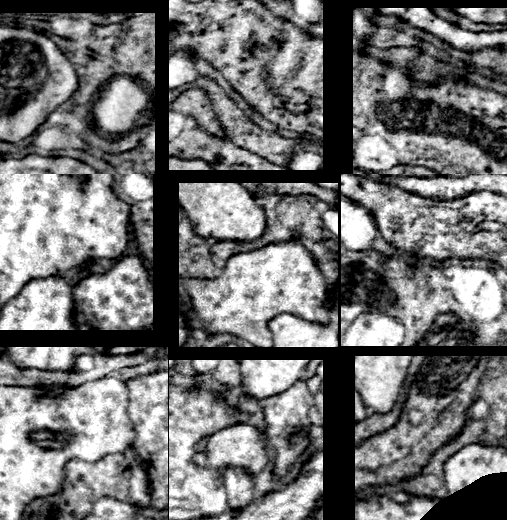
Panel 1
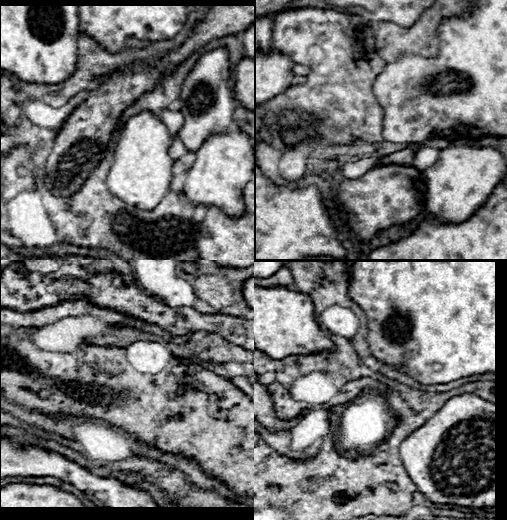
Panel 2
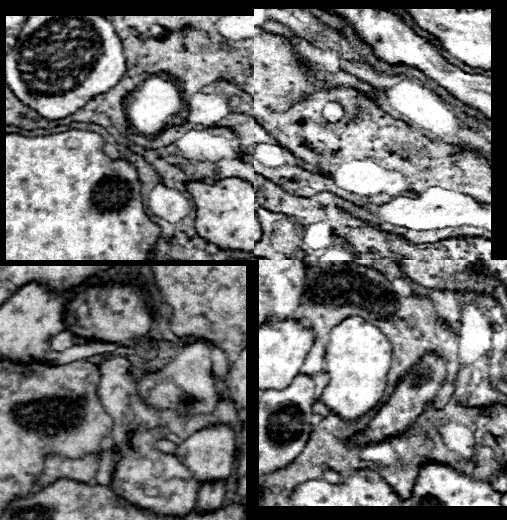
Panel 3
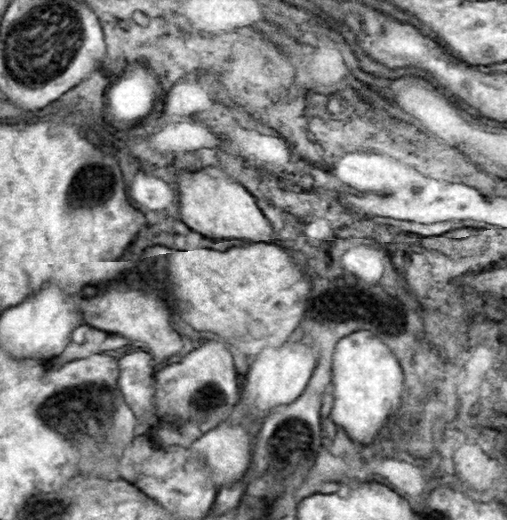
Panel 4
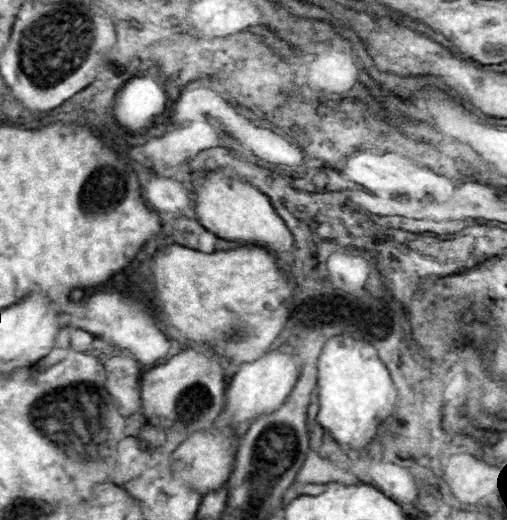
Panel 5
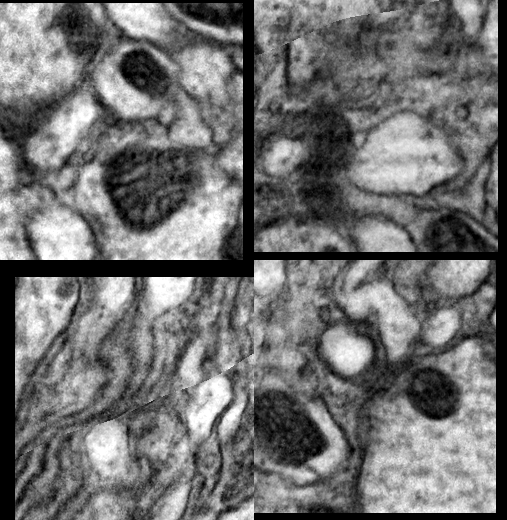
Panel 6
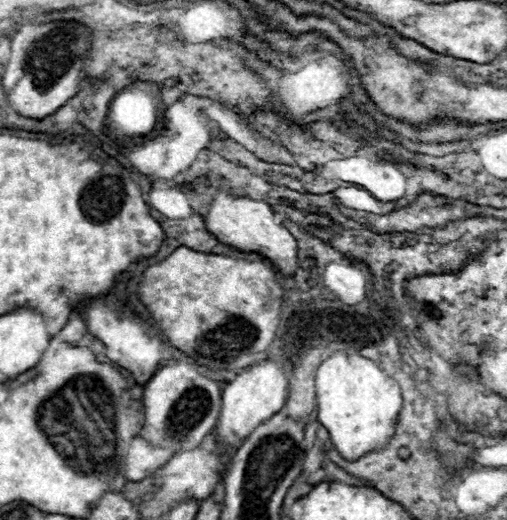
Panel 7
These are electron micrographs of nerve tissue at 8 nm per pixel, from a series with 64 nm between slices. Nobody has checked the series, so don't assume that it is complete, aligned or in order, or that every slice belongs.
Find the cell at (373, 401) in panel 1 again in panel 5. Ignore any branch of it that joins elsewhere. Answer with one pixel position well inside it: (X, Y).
(356, 394)

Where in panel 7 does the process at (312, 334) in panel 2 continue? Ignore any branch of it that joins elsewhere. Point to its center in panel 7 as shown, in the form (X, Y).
(237, 223)

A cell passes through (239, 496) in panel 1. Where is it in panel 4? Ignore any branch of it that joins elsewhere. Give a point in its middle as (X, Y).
(228, 498)

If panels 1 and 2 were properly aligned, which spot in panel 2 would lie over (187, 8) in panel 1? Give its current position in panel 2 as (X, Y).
(289, 510)

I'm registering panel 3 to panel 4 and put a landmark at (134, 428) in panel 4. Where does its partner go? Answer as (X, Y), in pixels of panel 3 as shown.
(113, 434)

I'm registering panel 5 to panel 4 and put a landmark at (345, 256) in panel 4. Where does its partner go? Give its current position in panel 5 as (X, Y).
(332, 257)

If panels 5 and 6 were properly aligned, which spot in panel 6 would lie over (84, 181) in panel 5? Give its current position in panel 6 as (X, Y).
(417, 410)

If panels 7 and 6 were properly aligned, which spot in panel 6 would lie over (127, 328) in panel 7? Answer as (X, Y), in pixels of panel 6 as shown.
(60, 129)

